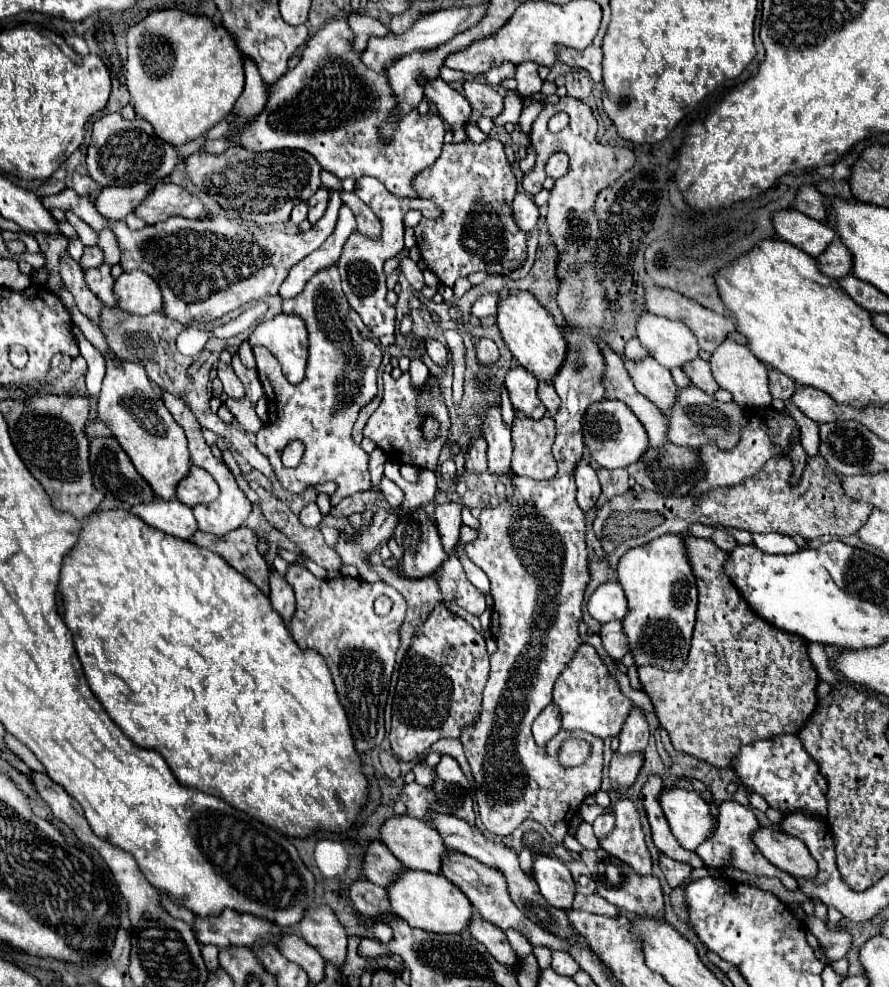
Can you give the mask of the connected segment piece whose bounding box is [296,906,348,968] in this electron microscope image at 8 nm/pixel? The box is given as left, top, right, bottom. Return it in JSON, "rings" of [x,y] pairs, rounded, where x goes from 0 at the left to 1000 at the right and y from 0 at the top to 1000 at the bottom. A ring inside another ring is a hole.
{"rings":[[[369,918],[349,922],[349,926],[344,926],[333,942],[340,942],[340,950],[349,958],[353,958],[369,977],[385,981],[385,977],[389,975],[391,948],[387,944],[387,938]]]}

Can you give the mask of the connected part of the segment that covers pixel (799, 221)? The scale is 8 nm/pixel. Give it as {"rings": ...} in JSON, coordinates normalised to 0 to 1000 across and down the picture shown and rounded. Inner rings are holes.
{"rings":[[[880,213],[871,217],[871,231],[882,245],[889,245],[911,259],[922,259],[938,243],[938,233],[898,213]]]}

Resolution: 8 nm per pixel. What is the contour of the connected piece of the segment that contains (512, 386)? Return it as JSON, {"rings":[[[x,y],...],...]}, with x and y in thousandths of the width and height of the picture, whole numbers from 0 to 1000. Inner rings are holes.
{"rings":[[[576,371],[571,375],[569,395],[576,411],[587,419],[592,419],[594,424],[607,426],[614,419],[614,413],[605,405],[603,393],[605,393],[605,385],[598,379],[594,379],[587,371]]]}

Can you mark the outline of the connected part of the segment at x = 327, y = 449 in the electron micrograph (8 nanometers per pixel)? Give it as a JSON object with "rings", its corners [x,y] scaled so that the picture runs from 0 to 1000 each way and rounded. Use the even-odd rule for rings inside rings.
{"rings":[[[378,270],[358,276],[335,302],[319,304],[319,316],[333,316],[344,326],[349,338],[344,381],[337,389],[326,389],[313,365],[297,351],[283,351],[304,415],[301,428],[288,440],[288,452],[301,464],[317,494],[328,501],[337,501],[349,491],[378,488],[380,496],[371,503],[372,513],[378,513],[385,505],[416,494],[414,460],[398,450],[396,432],[405,413],[423,403],[423,381],[430,357],[416,342],[407,340],[394,324],[394,310],[382,292]],[[328,446],[342,450],[342,462],[333,474],[322,474],[317,470],[317,456]]]}

